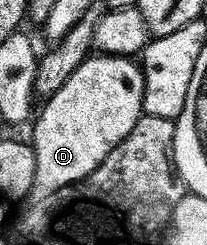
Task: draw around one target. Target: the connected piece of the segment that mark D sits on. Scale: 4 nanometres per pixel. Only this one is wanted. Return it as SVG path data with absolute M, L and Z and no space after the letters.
M100 53L85 58L71 73L71 77L63 81L61 88L44 100L45 108L33 127L31 146L35 167L32 198L41 199L56 191L64 192L88 177L102 163L103 157L107 157L107 153L111 153L111 149L115 149L115 145L119 145L119 141L123 141L123 137L131 133L131 129L141 118L141 93L144 87L145 78L141 68L132 58Z

